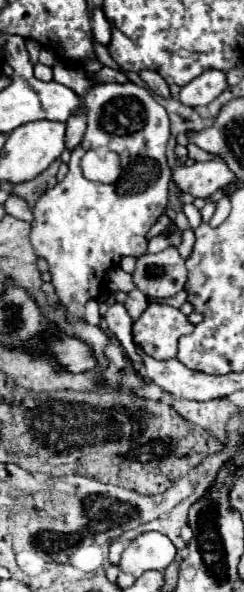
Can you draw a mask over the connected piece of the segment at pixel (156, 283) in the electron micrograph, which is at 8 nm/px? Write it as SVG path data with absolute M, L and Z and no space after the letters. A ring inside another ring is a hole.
M171 246L168 250L157 254L146 253L138 258L132 278L136 288L144 292L150 302L172 298L184 288L186 268L176 254L178 250Z

